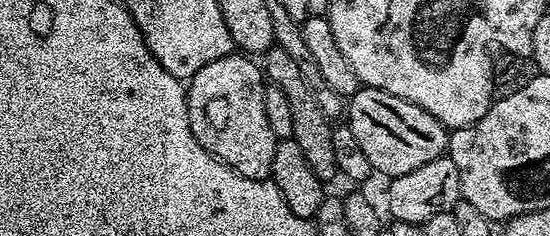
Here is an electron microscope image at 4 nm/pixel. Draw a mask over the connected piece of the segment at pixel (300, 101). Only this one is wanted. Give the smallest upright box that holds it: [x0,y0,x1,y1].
[261,46,339,184]

